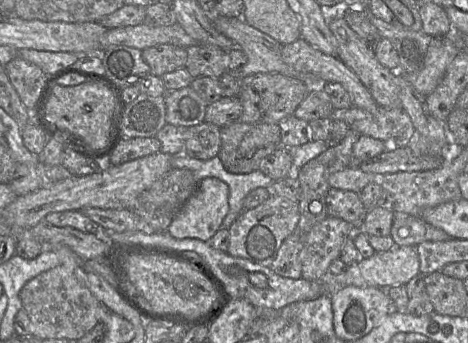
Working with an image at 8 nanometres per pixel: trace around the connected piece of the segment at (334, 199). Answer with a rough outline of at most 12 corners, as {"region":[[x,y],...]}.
{"region":[[331,187],[328,215],[361,230],[367,210],[359,193]]}

